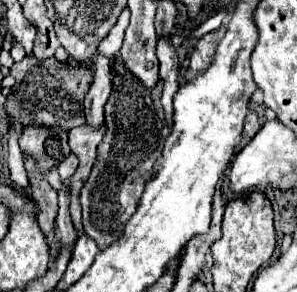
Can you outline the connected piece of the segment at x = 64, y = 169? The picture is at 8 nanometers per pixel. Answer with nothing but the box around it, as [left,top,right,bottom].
[58,152,78,184]

